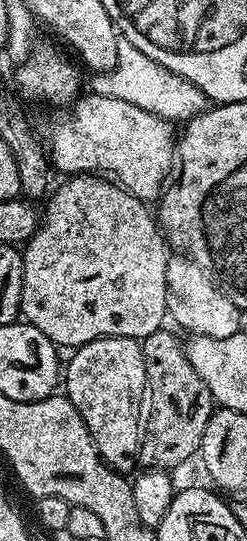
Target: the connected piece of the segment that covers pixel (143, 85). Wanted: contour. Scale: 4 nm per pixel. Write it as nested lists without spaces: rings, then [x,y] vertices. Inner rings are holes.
[[[120,38],[117,42],[117,66],[113,70],[101,72],[90,77],[90,91],[105,98],[119,98],[121,102],[129,102],[147,110],[149,114],[157,114],[157,118],[172,122],[186,122],[206,112],[209,107],[207,96],[193,82],[165,70],[149,54],[141,54],[133,42]]]

